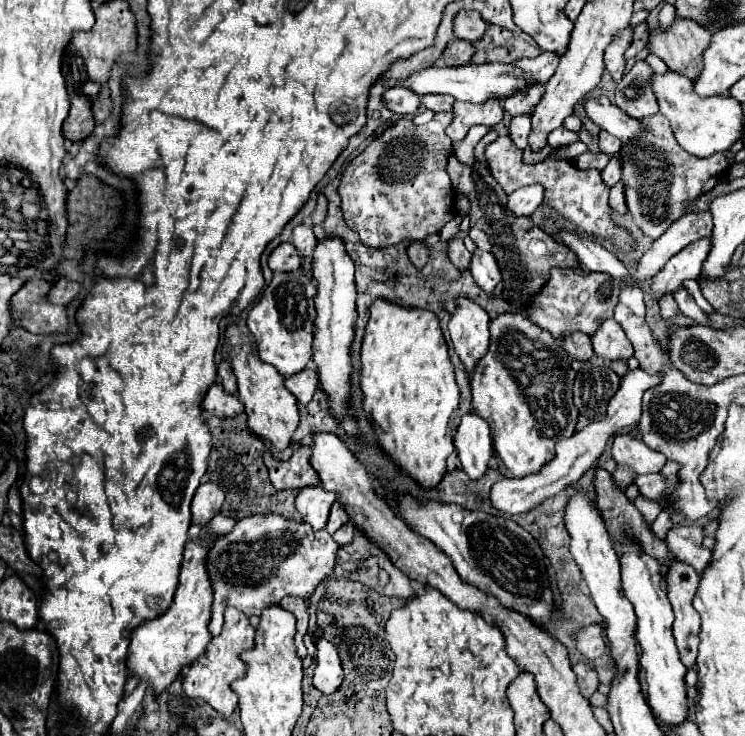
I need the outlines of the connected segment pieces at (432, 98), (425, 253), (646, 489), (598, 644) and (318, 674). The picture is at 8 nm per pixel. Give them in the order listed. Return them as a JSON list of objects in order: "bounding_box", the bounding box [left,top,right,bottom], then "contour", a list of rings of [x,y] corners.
[{"bounding_box":[423,95,453,113],"contour":[[[425,95],[423,97],[423,107],[433,111],[433,113],[451,111],[451,105],[453,105],[453,97],[451,95]]]},{"bounding_box":[407,241,429,269],"contour":[[[415,241],[415,243],[411,243],[407,247],[407,257],[417,269],[423,269],[423,265],[425,265],[425,261],[429,257],[429,249],[421,241]]]},{"bounding_box":[635,475,665,499],"contour":[[[647,475],[647,477],[637,477],[635,485],[639,489],[639,493],[645,499],[661,499],[661,495],[665,493],[665,479],[661,479],[661,475]]]},{"bounding_box":[573,625,607,659],"contour":[[[589,625],[585,629],[579,629],[573,637],[575,637],[575,647],[577,651],[587,657],[587,659],[595,659],[603,653],[607,653],[605,647],[605,633],[603,633],[603,625]]]},{"bounding_box":[313,637,343,695],"contour":[[[323,637],[315,641],[315,647],[317,647],[317,667],[313,675],[313,685],[325,695],[335,693],[343,681],[343,669],[337,649]]]}]

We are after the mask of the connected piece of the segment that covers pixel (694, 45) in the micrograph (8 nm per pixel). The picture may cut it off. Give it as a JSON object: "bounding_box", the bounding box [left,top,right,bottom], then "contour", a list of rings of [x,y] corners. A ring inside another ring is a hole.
{"bounding_box":[649,19,711,81],"contour":[[[675,19],[671,29],[649,33],[649,51],[661,57],[669,69],[695,81],[701,75],[703,51],[709,47],[709,41],[711,33],[705,27],[689,19]]]}

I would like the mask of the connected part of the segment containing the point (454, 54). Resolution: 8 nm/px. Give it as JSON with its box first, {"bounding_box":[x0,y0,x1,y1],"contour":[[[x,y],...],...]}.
{"bounding_box":[441,39,475,67],"contour":[[[453,39],[447,45],[447,49],[443,51],[441,59],[449,67],[459,67],[459,65],[467,65],[473,55],[475,55],[475,47],[471,43],[461,41],[461,39]]]}

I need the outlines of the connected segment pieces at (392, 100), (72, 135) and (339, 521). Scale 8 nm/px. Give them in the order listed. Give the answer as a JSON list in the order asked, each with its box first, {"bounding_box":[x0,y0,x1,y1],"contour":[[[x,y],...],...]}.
[{"bounding_box":[383,87,421,115],"contour":[[[393,87],[393,89],[385,91],[383,103],[389,111],[393,111],[397,115],[415,115],[421,105],[421,97],[417,93],[413,93],[411,89]]]},{"bounding_box":[63,95,95,141],"contour":[[[75,95],[71,99],[69,115],[63,123],[63,137],[69,141],[83,141],[93,133],[95,121],[91,113],[91,101],[85,95]]]},{"bounding_box":[325,501,349,533],"contour":[[[335,501],[333,507],[331,507],[331,513],[329,513],[329,519],[327,519],[325,529],[327,529],[329,533],[335,533],[335,531],[337,531],[341,525],[345,525],[347,521],[349,521],[349,517],[347,517],[343,505],[341,505],[339,501]]]}]

